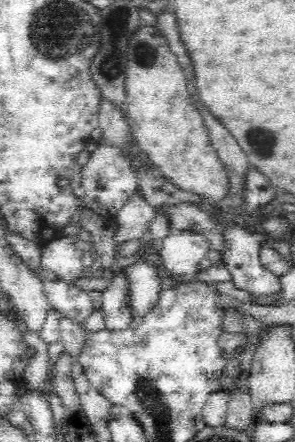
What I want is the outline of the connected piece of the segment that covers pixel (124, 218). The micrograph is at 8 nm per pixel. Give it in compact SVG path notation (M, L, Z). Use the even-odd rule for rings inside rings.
M136 192L118 211L116 222L118 228L113 236L114 246L122 246L128 240L140 238L149 229L152 222L152 207L144 201L139 192Z

